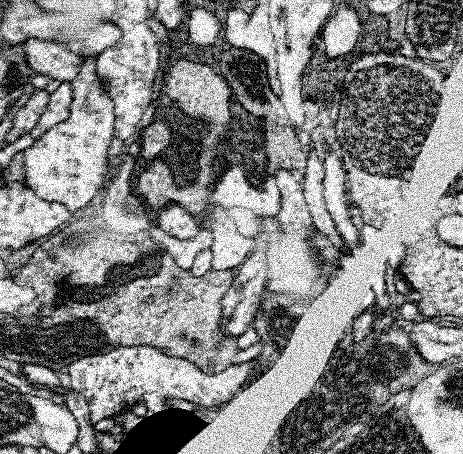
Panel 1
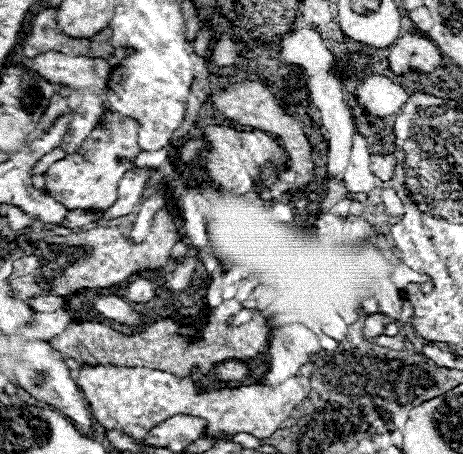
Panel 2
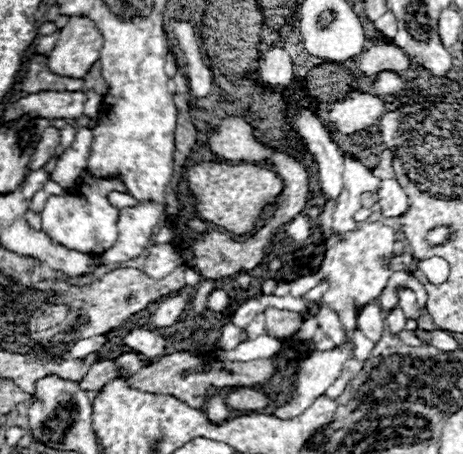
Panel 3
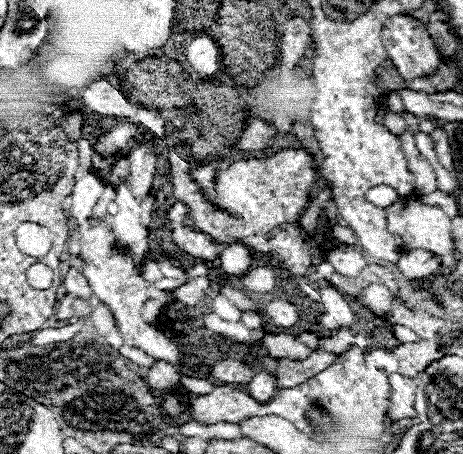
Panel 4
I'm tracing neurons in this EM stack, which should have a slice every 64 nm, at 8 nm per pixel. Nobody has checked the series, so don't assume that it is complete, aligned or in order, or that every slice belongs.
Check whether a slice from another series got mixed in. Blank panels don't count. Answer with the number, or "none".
none

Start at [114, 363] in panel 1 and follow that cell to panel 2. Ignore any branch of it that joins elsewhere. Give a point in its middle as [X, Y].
[135, 400]

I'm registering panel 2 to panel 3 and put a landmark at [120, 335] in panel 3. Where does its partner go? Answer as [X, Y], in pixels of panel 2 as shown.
[94, 300]

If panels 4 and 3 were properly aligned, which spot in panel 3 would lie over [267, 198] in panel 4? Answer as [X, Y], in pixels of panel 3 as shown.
[234, 205]

